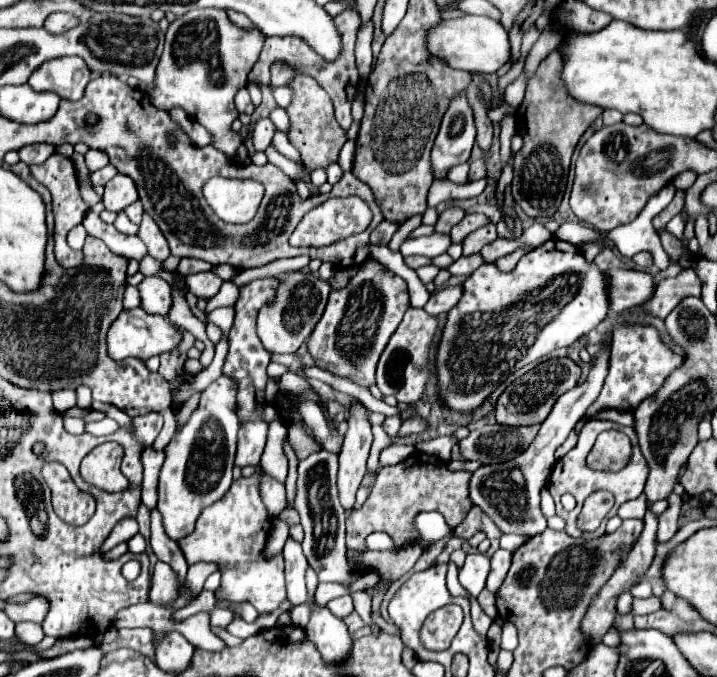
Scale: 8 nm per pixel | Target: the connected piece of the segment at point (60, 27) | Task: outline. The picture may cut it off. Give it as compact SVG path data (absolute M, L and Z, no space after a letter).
M58 12L58 14L50 14L44 28L50 32L50 34L60 34L60 32L66 32L74 26L78 26L78 16L74 14L68 14L68 12Z

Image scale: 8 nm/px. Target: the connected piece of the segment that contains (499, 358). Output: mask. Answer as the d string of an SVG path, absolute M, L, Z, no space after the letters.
M548 240L546 244L526 252L518 266L504 274L496 266L482 264L476 268L462 284L462 300L448 312L446 324L436 350L436 378L438 378L438 398L446 410L458 414L474 414L482 402L522 366L550 354L556 348L568 348L580 336L588 334L598 322L604 320L608 312L608 292L606 276L596 264L584 260L578 246Z

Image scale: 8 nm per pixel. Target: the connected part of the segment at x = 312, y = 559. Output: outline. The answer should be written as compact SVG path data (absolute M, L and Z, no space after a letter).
M318 450L298 464L298 492L294 508L298 510L304 526L304 542L302 550L310 568L318 574L320 582L338 582L344 588L350 588L352 568L346 560L346 542L344 542L344 520L346 512L338 500L336 488L336 472L338 472L338 454L328 450Z

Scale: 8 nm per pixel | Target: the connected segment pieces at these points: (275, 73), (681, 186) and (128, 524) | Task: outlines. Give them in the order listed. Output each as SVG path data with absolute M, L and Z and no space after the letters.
M274 64L274 66L272 66L272 86L284 86L284 84L290 82L294 76L296 76L294 70L288 70L288 68L280 66L280 64Z
M687 170L676 176L673 180L673 184L677 190L686 190L694 183L696 178L697 173Z
M128 518L128 520L118 522L118 524L114 526L114 530L110 532L110 536L106 538L106 542L104 542L104 550L114 548L114 544L128 542L134 534L138 534L138 522L136 522L136 518Z

